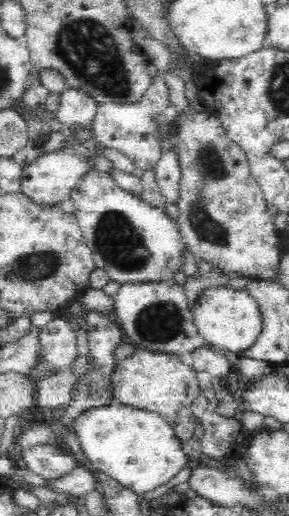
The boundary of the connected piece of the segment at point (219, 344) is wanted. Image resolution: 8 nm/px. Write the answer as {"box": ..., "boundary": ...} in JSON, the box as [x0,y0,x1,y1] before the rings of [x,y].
{"box":[192,287,262,355],"boundary":[[[208,287],[198,296],[192,314],[198,333],[218,351],[229,350],[240,355],[258,340],[262,332],[260,305],[245,288]]]}

